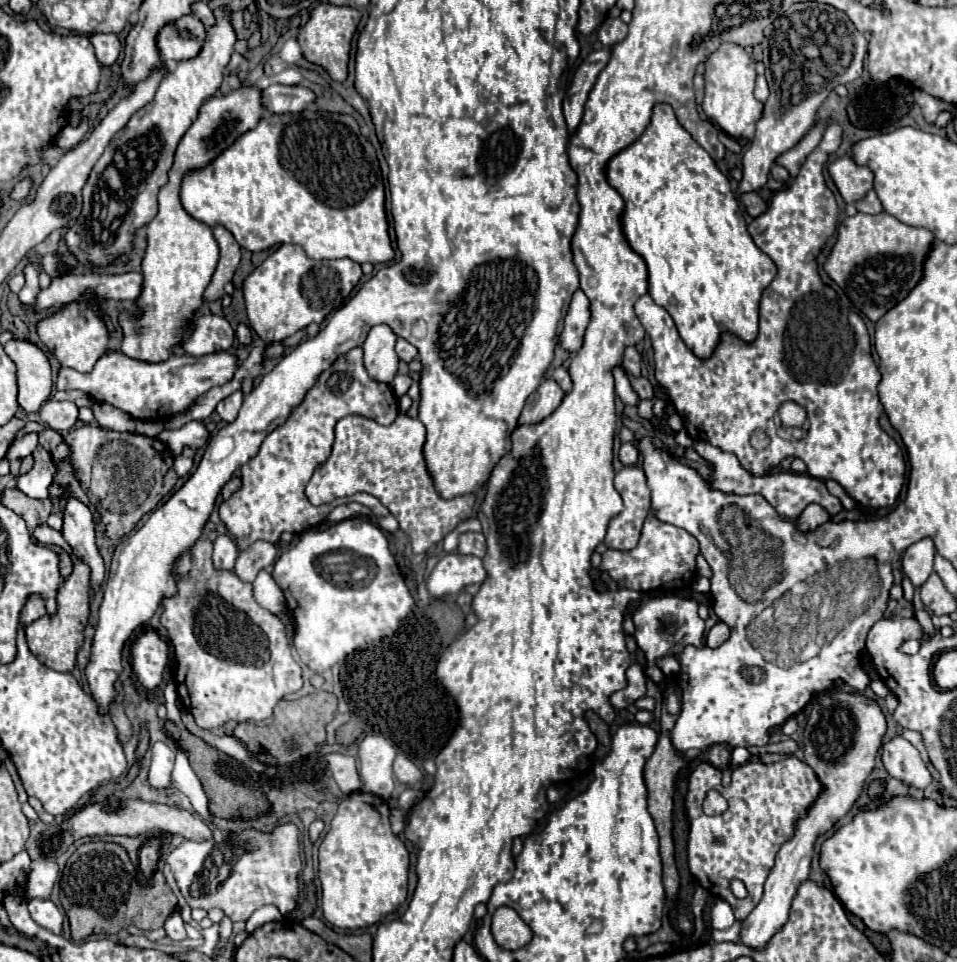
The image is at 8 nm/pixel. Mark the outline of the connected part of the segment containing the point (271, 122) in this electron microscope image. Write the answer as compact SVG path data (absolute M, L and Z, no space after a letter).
M310 104L308 108L304 108L302 112L296 114L266 114L262 116L262 120L258 122L258 126L250 132L244 132L230 148L226 148L226 152L218 154L210 164L206 164L206 168L196 168L190 170L184 180L182 180L182 206L184 210L204 222L206 226L214 228L214 226L224 226L226 230L232 232L232 236L236 238L236 242L250 250L250 252L262 252L268 250L276 244L298 244L306 250L306 254L312 260L330 260L330 258L350 258L358 264L364 262L372 262L372 264L382 264L382 262L390 262L394 258L394 250L390 244L390 236L388 236L388 222L386 222L386 212L384 212L384 184L382 184L382 174L380 174L380 166L378 166L378 158L376 152L370 144L368 138L364 138L360 134L360 126L352 116L346 114L332 114L332 112L324 112L320 110L316 104Z

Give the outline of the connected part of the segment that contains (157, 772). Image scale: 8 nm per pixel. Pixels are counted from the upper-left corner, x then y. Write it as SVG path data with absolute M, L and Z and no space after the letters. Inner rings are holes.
M156 742L152 746L152 760L150 760L150 774L148 782L156 788L166 788L170 786L170 772L174 766L174 752L164 744Z

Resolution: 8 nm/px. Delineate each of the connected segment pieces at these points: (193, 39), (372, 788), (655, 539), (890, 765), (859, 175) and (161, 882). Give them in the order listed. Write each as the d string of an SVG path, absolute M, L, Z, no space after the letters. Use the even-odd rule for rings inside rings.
M182 16L166 24L158 34L158 50L162 60L188 60L198 56L206 42L206 26L196 16Z
M368 734L358 744L358 758L360 758L360 780L364 784L364 792L376 794L384 800L392 796L394 790L394 762L396 750L394 746L380 734Z
M652 514L646 518L640 542L634 550L620 552L620 550L606 550L602 554L602 570L606 570L614 580L622 582L622 586L630 590L650 592L656 588L674 590L686 586L696 576L696 556L698 556L698 540L682 528L672 524L660 522Z
M896 736L882 746L882 762L890 776L906 782L908 786L926 788L932 782L932 774L922 762L920 752L902 736Z
M842 156L834 160L828 166L828 172L846 204L854 204L862 200L862 196L866 196L866 192L872 190L872 180L874 180L872 172L864 166L854 164L850 156Z
M86 842L76 848L76 852L68 858L62 878L60 878L60 902L66 910L66 916L70 920L72 938L76 942L88 938L90 934L116 934L118 930L126 928L128 924L136 924L140 930L158 930L166 922L166 918L176 908L176 896L172 888L166 884L164 874L156 872L156 878L150 880L150 884L142 884L142 880L136 876L134 864L128 858L128 852L116 844L116 842Z

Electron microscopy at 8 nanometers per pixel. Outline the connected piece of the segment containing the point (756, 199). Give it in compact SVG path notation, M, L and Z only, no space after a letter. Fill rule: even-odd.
M756 192L744 194L744 196L742 196L742 204L746 206L746 212L748 212L752 218L760 216L762 212L766 212L766 202L764 202Z

